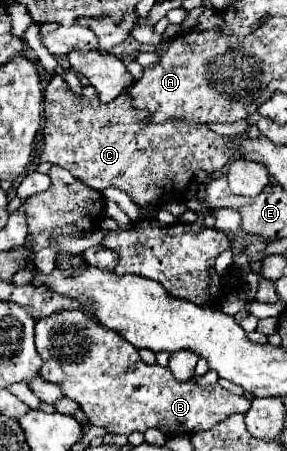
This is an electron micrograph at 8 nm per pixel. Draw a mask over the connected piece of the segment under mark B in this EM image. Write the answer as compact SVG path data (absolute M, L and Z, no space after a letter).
M59 311L51 317L45 317L35 323L35 345L43 359L41 377L51 383L57 383L65 397L73 399L87 419L93 425L107 429L113 435L129 435L133 431L145 433L151 427L161 429L165 435L181 435L181 433L197 433L207 431L213 425L221 423L233 413L247 413L251 401L243 395L235 395L225 391L219 383L209 387L199 387L193 379L191 381L177 381L167 367L161 365L147 365L139 359L137 349L127 343L117 331L111 331L99 325L95 319L89 319L83 311Z

